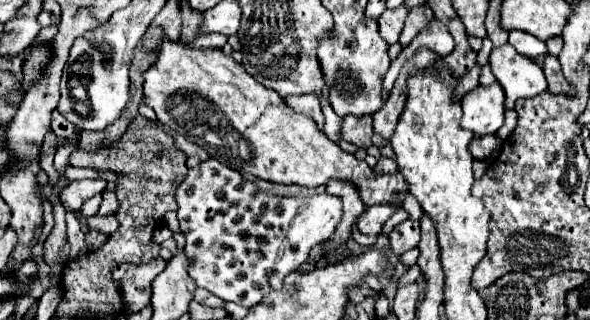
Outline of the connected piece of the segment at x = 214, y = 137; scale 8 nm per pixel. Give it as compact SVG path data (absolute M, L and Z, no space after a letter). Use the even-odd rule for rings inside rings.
M164 40L158 52L158 60L150 70L144 72L144 102L156 112L160 124L168 130L190 138L208 152L208 156L218 158L222 164L242 170L242 174L252 174L260 180L276 184L298 184L298 186L324 186L330 178L348 180L358 188L364 206L374 204L392 204L402 206L408 186L402 174L376 174L368 168L366 162L356 160L352 154L346 154L338 144L330 142L306 114L298 114L286 106L286 100L274 90L256 82L246 74L244 66L238 64L232 56L226 56L220 48L188 48L180 42Z

